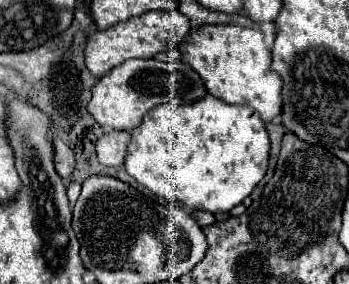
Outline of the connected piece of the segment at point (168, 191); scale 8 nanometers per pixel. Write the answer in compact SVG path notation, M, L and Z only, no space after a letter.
M207 96L181 108L159 106L133 130L125 168L155 194L211 214L239 206L267 174L269 136L255 110Z

